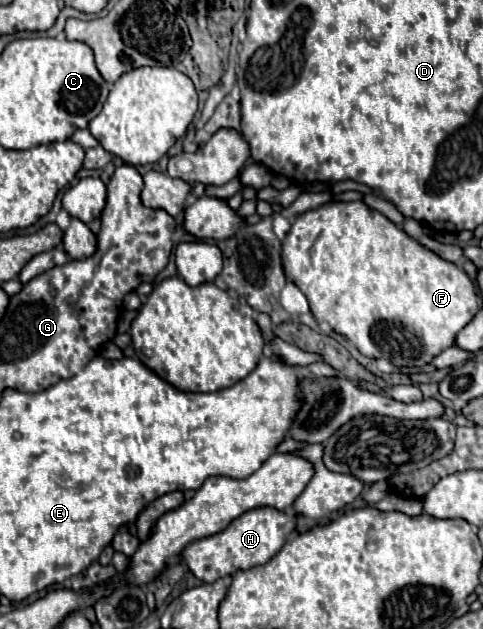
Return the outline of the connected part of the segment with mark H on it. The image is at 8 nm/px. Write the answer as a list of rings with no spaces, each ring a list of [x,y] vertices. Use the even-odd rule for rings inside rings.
[[[275,508],[249,510],[237,520],[233,520],[223,532],[187,544],[181,552],[181,558],[187,568],[195,574],[195,578],[199,578],[201,582],[215,582],[219,578],[233,576],[239,570],[247,570],[269,562],[281,550],[285,540],[293,536],[295,520],[297,518],[293,514],[279,512]]]

